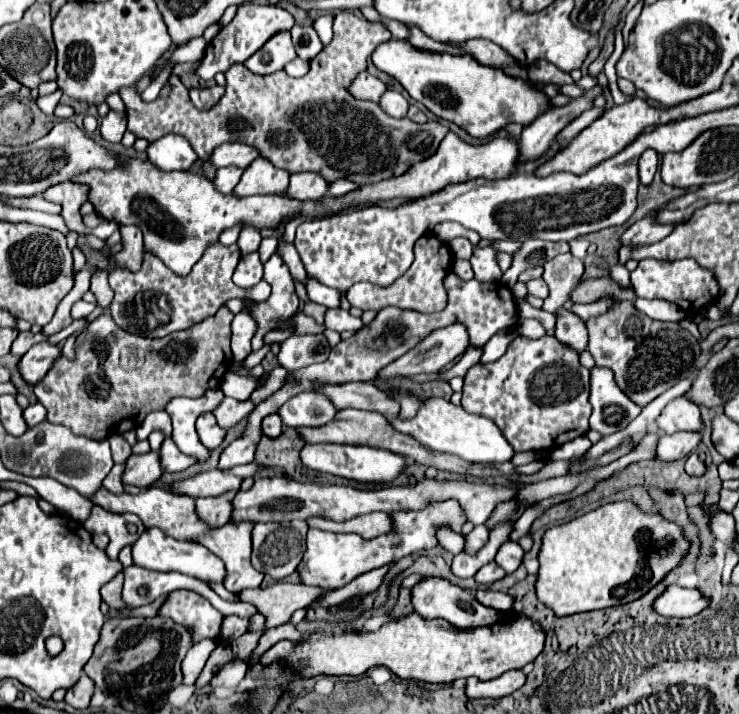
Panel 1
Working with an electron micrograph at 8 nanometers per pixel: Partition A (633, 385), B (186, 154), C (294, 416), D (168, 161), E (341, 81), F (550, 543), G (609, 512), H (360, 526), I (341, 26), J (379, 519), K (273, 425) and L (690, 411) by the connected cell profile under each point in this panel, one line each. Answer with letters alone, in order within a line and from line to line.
A
B D
C
E I
F G
H J
K
L

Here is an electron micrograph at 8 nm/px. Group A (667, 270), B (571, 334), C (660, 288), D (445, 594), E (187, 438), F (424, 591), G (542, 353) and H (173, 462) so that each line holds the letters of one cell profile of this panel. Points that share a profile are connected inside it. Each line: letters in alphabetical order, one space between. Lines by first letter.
A C
B
D F
E
G
H

